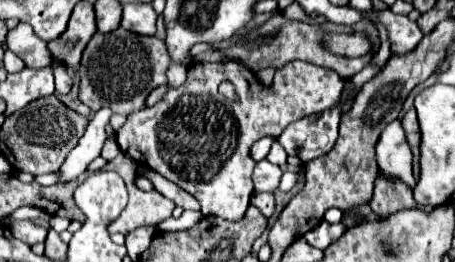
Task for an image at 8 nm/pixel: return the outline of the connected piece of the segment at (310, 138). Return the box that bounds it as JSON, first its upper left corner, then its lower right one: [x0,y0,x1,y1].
[278,105,340,163]

